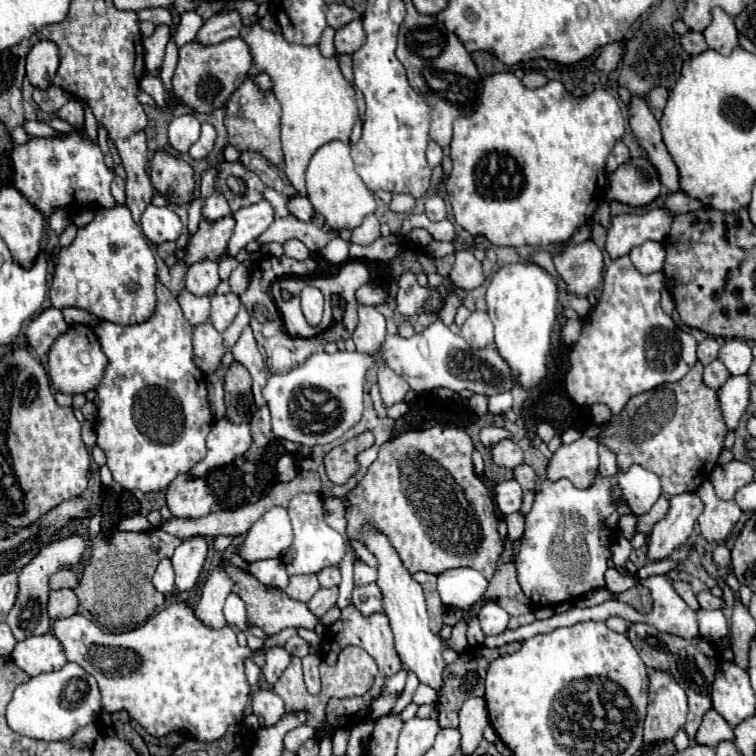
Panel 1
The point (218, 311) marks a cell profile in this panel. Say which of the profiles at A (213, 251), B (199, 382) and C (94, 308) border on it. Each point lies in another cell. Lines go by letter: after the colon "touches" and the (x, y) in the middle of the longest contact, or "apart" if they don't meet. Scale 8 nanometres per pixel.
A: apart
B: apart
C: apart

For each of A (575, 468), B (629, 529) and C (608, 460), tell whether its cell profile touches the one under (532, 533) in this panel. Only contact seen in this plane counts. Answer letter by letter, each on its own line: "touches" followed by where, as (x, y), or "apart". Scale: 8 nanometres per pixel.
A: touches (572, 483)
B: touches (617, 526)
C: touches (609, 476)

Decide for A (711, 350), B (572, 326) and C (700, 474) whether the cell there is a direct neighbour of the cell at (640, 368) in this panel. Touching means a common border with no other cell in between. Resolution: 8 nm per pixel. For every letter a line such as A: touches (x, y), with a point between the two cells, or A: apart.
A: touches (696, 352)
B: touches (579, 334)
C: touches (655, 388)

